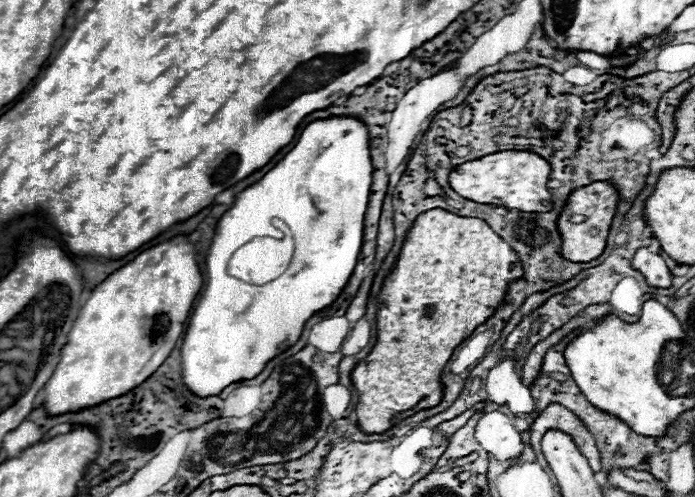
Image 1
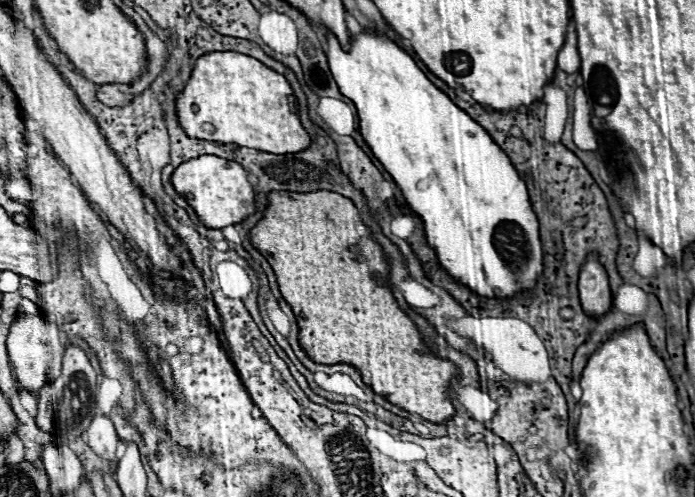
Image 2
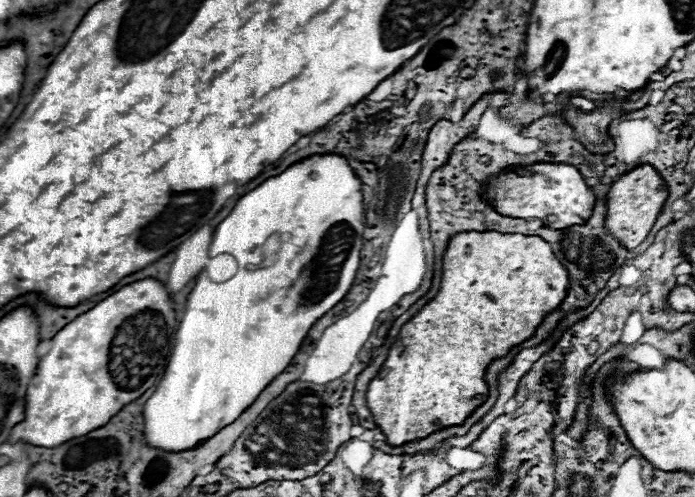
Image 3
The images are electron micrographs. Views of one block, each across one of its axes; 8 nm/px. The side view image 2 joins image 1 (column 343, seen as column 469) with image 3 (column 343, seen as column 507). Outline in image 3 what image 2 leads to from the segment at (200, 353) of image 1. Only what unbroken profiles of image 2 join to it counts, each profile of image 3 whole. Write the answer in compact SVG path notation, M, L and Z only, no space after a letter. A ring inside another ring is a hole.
M340 154L308 156L288 166L288 170L278 176L264 180L236 202L232 212L216 226L208 256L214 258L218 254L230 254L236 258L240 268L226 282L212 282L206 270L198 274L176 332L176 344L166 372L156 392L144 404L144 436L150 446L164 450L196 446L198 442L214 436L226 424L234 422L260 396L260 392L284 372L312 324L348 294L360 264L362 232L362 180ZM274 232L280 232L282 236L278 262L270 268L246 270L248 250L264 246L268 236Z

